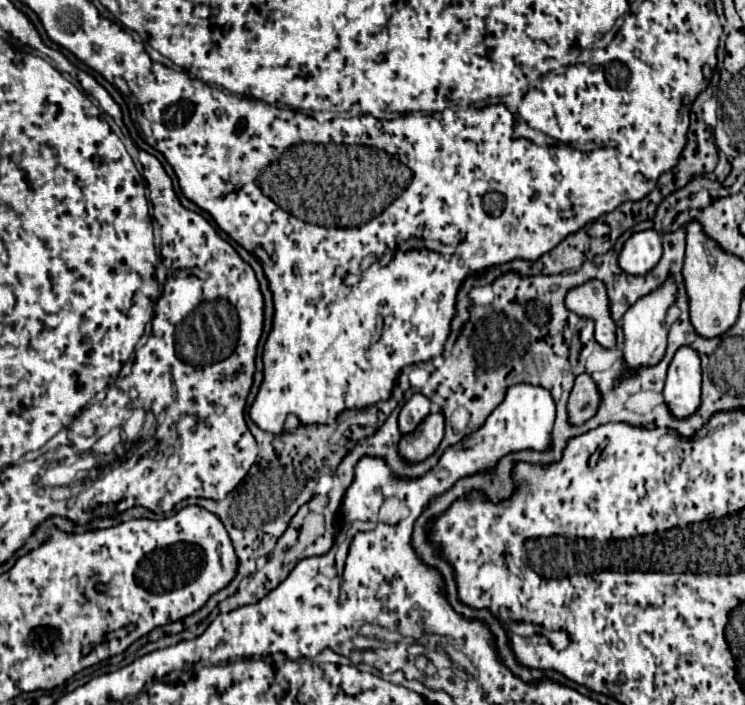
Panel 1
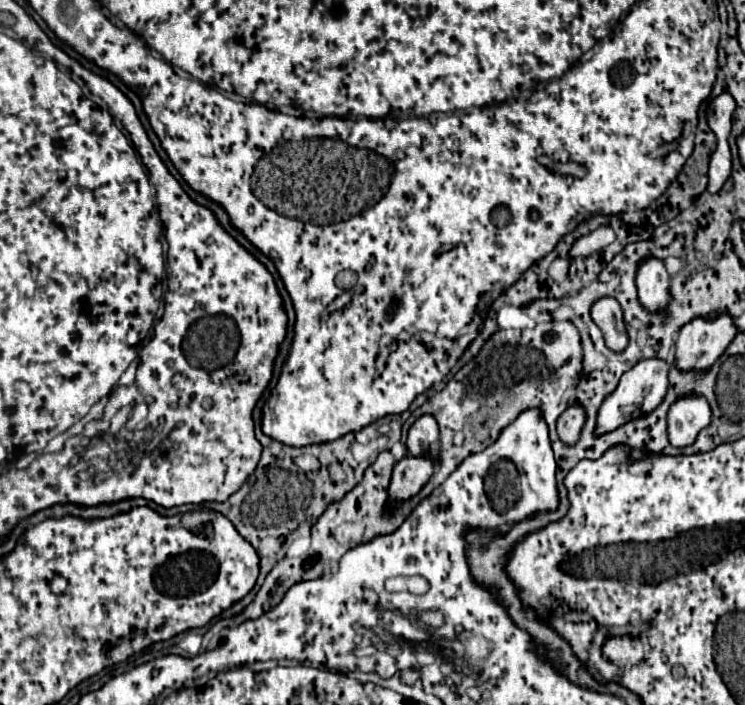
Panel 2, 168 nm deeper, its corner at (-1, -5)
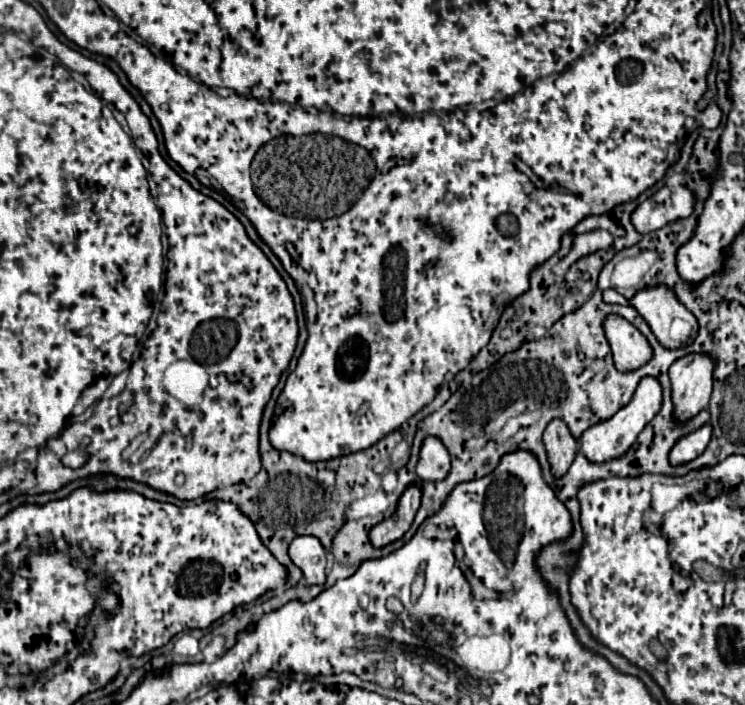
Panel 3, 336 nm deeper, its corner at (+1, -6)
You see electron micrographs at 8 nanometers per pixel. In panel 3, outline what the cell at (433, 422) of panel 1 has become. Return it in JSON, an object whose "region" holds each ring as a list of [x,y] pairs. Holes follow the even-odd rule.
{"region":[[[412,485],[400,497],[396,513],[390,519],[384,519],[382,523],[378,523],[370,531],[370,543],[380,549],[380,547],[386,547],[390,543],[402,539],[404,533],[410,529],[418,507],[420,507],[420,489],[416,485]]]}

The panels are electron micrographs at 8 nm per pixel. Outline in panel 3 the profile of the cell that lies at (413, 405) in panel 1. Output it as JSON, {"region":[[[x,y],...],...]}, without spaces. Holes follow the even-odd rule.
{"region":[[[426,439],[424,447],[420,449],[416,473],[422,481],[442,481],[450,473],[450,463],[450,453],[440,439]]]}

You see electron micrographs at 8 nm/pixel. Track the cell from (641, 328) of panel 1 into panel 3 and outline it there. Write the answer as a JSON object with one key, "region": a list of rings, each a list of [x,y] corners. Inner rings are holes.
{"region":[[[644,377],[636,389],[636,395],[632,399],[632,403],[628,403],[624,409],[620,409],[612,419],[598,423],[596,427],[590,427],[582,439],[580,439],[580,453],[590,461],[590,463],[604,463],[610,459],[618,459],[624,457],[626,451],[634,445],[638,433],[646,427],[646,423],[656,415],[656,411],[660,411],[660,403],[662,403],[662,387],[660,383],[656,383],[656,379],[652,377]]]}

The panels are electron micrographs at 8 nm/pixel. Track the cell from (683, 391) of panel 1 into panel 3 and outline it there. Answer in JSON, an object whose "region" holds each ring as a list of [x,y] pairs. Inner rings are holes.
{"region":[[[710,423],[704,425],[704,427],[700,427],[698,431],[694,431],[694,433],[682,437],[682,439],[676,443],[676,447],[670,451],[670,463],[672,463],[672,465],[684,465],[684,463],[694,461],[698,455],[704,453],[704,449],[706,449],[710,437],[712,437],[712,427],[710,427]]]}

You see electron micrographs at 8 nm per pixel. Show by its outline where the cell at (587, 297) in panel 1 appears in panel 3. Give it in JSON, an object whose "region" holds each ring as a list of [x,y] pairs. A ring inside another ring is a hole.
{"region":[[[608,315],[608,319],[604,321],[604,331],[612,347],[618,371],[636,371],[652,359],[652,347],[648,339],[626,319],[620,319],[618,315]]]}

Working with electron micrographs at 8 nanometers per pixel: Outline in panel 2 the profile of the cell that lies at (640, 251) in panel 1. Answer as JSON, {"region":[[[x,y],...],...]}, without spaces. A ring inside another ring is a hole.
{"region":[[[650,256],[640,260],[636,270],[636,286],[638,286],[640,304],[644,308],[652,312],[662,310],[670,302],[668,284],[670,284],[670,276],[660,258]]]}

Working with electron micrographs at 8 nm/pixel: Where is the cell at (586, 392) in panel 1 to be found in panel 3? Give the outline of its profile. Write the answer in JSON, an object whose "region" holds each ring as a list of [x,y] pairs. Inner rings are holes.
{"region":[[[560,419],[548,423],[542,441],[550,461],[550,471],[556,479],[560,479],[562,475],[566,475],[568,467],[576,457],[578,441],[572,439],[572,433],[568,431],[568,427],[564,427],[564,423],[560,423]]]}

